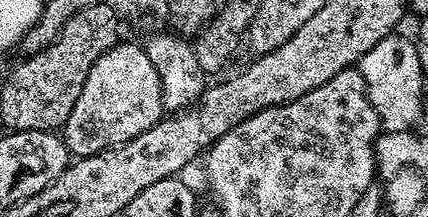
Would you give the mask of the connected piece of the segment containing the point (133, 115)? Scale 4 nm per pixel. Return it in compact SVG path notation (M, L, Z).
M122 40L110 51L102 51L92 72L88 72L80 100L76 100L76 108L66 121L64 141L71 155L87 158L148 132L163 117L162 85L152 60L139 43Z

